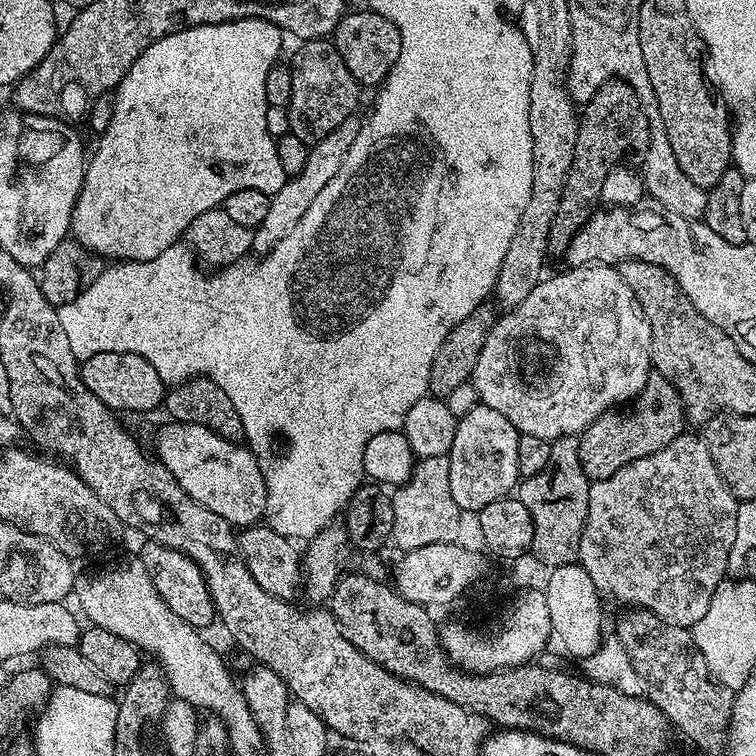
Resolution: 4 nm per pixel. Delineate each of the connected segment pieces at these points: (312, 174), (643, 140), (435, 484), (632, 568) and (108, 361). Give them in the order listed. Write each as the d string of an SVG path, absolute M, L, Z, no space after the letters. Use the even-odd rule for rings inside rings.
M352 115L346 118L336 130L330 131L326 138L322 138L321 141L309 147L306 166L302 166L302 170L296 176L287 177L282 190L271 193L270 211L266 214L264 221L260 223L260 227L255 229L252 234L253 253L263 254L270 251L295 226L296 220L302 218L302 214L306 214L306 210L310 210L314 198L318 198L318 194L322 194L322 186L327 186L330 178L334 178L334 174L338 174L346 154L350 154L350 150L354 148L354 138L358 138L361 123L359 115Z
M607 80L594 98L583 105L578 119L580 129L574 150L574 170L568 173L566 186L562 190L562 202L558 202L558 214L554 214L554 223L550 226L548 251L556 258L563 257L576 231L592 215L592 199L595 201L599 197L608 171L623 165L625 161L639 161L648 153L650 146L650 122L646 118L646 110L642 110L638 94L624 80Z
M435 456L425 460L417 459L412 476L391 493L394 506L394 530L391 543L400 547L401 553L413 552L422 546L450 544L461 539L460 519L462 513L458 502L454 502L454 494L450 494L450 462L447 456Z
M685 434L674 438L670 446L658 450L658 454L650 454L646 458L638 458L638 462L630 462L630 466L622 466L618 474L610 474L610 478L591 481L590 502L586 514L586 526L582 530L582 542L580 543L579 565L583 567L590 578L593 579L601 597L612 600L621 600L624 606L635 606L652 612L658 618L662 618L671 624L677 624L686 629L691 629L710 610L710 598L714 598L714 590L729 575L728 559L732 556L732 548L737 547L736 531L738 530L738 501L726 486L722 474L718 474L718 466L714 466L714 458L710 458L710 450L706 442L699 435Z
M99 352L86 358L80 365L80 377L90 390L106 407L120 412L152 412L163 405L166 385L158 378L158 370L146 362L144 356L129 352Z

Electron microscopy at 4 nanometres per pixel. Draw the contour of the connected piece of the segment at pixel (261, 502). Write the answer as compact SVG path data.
M167 423L156 436L156 452L164 463L163 471L174 477L194 502L202 502L202 506L226 518L228 524L259 525L267 509L268 487L252 449L214 434L206 426Z

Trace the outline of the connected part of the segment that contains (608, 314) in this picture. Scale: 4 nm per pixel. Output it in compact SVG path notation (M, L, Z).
M587 264L585 268L568 268L557 276L549 275L540 281L534 290L516 308L505 311L497 319L495 326L490 330L486 338L486 346L482 346L482 354L478 354L478 366L474 366L474 374L470 383L480 395L480 403L490 406L490 410L498 410L510 422L520 435L534 434L534 438L546 438L554 441L560 436L574 436L589 428L603 412L611 412L617 406L627 405L636 399L644 391L649 376L653 375L654 369L651 360L651 328L643 313L635 292L619 276L615 267L607 264Z

